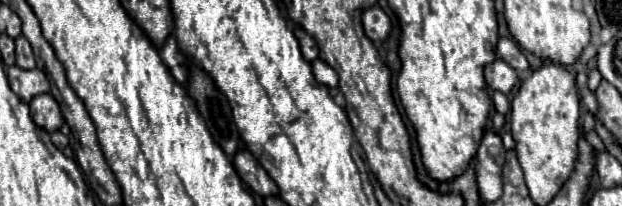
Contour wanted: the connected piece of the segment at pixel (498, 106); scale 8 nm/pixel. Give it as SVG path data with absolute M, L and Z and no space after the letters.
M498 91L492 95L492 102L495 110L502 115L506 115L510 111L510 101L506 95Z

